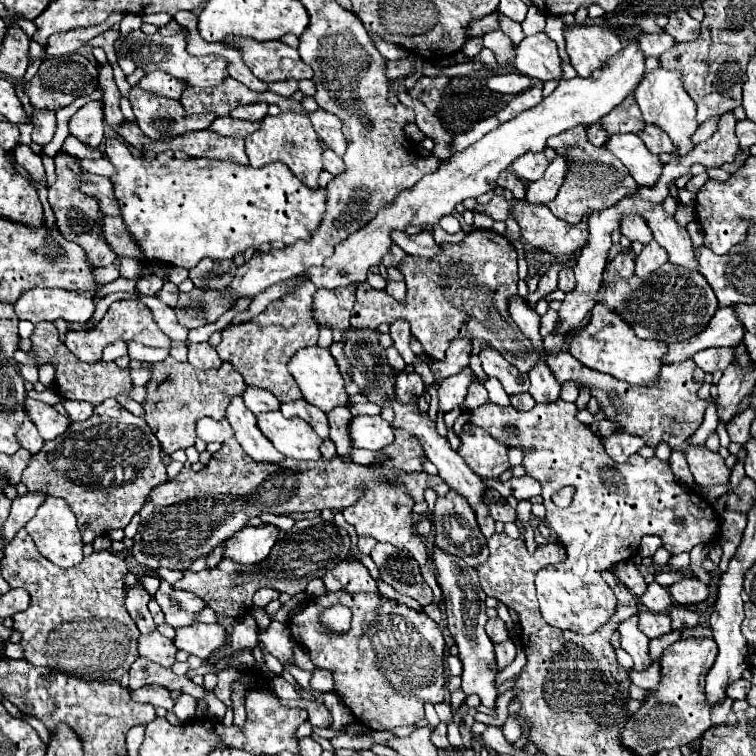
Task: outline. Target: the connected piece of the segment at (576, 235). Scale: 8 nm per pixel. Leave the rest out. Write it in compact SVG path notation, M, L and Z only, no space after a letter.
M493 197L489 203L485 205L477 205L475 211L483 213L483 215L489 215L493 217L495 221L505 221L509 215L513 215L521 227L521 237L523 241L529 245L529 247L537 247L537 249L543 249L547 253L551 253L553 257L559 257L559 255L569 255L569 253L577 253L583 249L585 245L585 237L587 237L587 225L585 221L577 223L577 225L569 225L565 223L563 219L557 219L553 217L553 213L549 213L547 207L533 207L525 201L505 201L503 197Z

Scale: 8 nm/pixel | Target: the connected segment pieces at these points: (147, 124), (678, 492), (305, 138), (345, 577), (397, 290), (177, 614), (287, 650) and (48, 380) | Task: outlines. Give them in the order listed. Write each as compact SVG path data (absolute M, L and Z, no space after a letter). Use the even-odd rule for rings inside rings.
M137 87L131 89L129 101L131 101L139 129L153 141L169 141L179 135L185 135L187 131L207 129L215 119L215 117L209 117L209 113L189 115L185 113L185 109L181 109L179 101L157 97Z
M557 399L551 403L537 403L531 411L517 411L511 405L501 407L495 403L489 403L489 405L485 403L471 411L469 421L473 425L479 425L481 429L485 429L487 433L491 433L495 437L495 441L507 445L509 449L511 447L521 449L523 451L523 467L525 467L527 475L531 475L533 479L537 479L541 483L541 487L543 487L541 495L545 499L543 505L547 507L547 515L545 515L547 525L549 525L549 529L553 529L557 533L557 537L561 539L561 543L567 551L567 561L563 561L561 565L543 567L537 573L535 585L537 585L537 599L539 599L541 615L551 627L589 635L589 633L595 633L599 627L603 627L609 621L609 617L613 617L613 613L617 611L615 593L611 591L609 585L605 585L605 581L601 577L603 571L611 569L617 561L631 559L637 553L639 541L643 535L659 535L663 541L663 547L671 555L691 551L699 543L703 543L703 545L711 543L719 531L719 517L705 499L701 499L695 491L685 489L681 483L675 481L669 461L661 461L659 457L643 459L639 453L635 453L625 463L615 463L605 453L603 439L597 433L593 433L587 423L581 423L577 419L577 413L579 413L579 407L575 403L567 403L563 399ZM505 425L515 425L517 435L503 433L501 429ZM563 487L575 489L573 501L567 509L559 509L551 499Z
M281 111L279 115L267 115L255 133L245 137L245 149L249 155L249 165L263 167L273 161L283 161L307 187L317 187L317 175L323 169L321 163L321 143L305 113Z
M343 561L333 569L333 573L325 573L323 583L327 591L343 591L343 593L375 593L379 595L375 579L369 575L365 565L357 561Z
M389 279L385 291L387 291L391 297L399 299L401 303L405 303L405 299L407 299L407 289L405 289L405 283L403 283L403 281L397 283L397 281L391 281L391 279Z
M160 579L155 601L165 613L165 623L169 623L175 629L195 625L197 613L201 613L207 607L205 601L201 601L201 597L195 597L187 591L175 591L165 579Z
M271 621L271 625L267 629L259 629L257 637L259 637L259 645L253 649L257 663L263 663L265 651L275 655L281 663L293 661L291 651L295 647L295 641L293 641L293 635L289 633L289 627L285 623Z
M43 364L38 367L39 381L46 387L50 388L54 384L55 368L49 364Z

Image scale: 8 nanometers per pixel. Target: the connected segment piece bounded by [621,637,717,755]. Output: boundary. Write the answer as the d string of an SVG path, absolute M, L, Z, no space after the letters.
M689 637L675 641L661 655L661 685L643 701L643 709L635 711L625 731L621 733L623 745L637 751L637 755L655 755L659 749L683 747L699 739L711 727L709 709L705 709L705 675L717 657L717 643L705 637Z

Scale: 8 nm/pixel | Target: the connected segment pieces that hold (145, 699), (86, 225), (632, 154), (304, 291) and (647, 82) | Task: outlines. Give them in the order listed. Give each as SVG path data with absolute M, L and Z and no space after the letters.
M145 685L141 689L129 689L129 697L137 703L151 703L155 707L165 707L167 711L171 711L175 705L169 691L161 685Z
M63 151L55 155L57 181L49 187L49 203L51 203L51 209L55 213L57 227L61 229L61 233L65 233L65 237L69 237L69 241L79 243L87 251L87 257L93 267L105 267L105 265L113 263L113 259L117 255L113 253L111 245L105 241L105 235L103 235L103 217L105 215L101 213L97 199L83 195L79 191L79 181L81 181L81 175L85 173L85 169L81 167L79 161L81 161L79 157L73 157Z
M613 133L609 135L605 147L629 169L637 185L653 185L661 175L663 163L653 155L643 141L633 133Z
M305 281L283 299L273 301L263 313L259 313L253 321L227 325L223 329L223 339L215 347L219 357L231 363L245 379L249 387L259 387L271 391L281 403L301 399L301 391L297 389L297 381L289 375L287 363L297 353L297 349L317 345L319 325L313 317L313 293L315 285Z
M659 67L655 71L647 73L643 77L643 81L639 83L639 87L635 89L635 101L637 101L637 105L639 105L641 113L643 113L645 123L659 125L671 137L673 145L679 147L679 155L685 155L693 147L689 137L697 129L695 105L693 105L693 99L689 97L683 87L679 72Z

